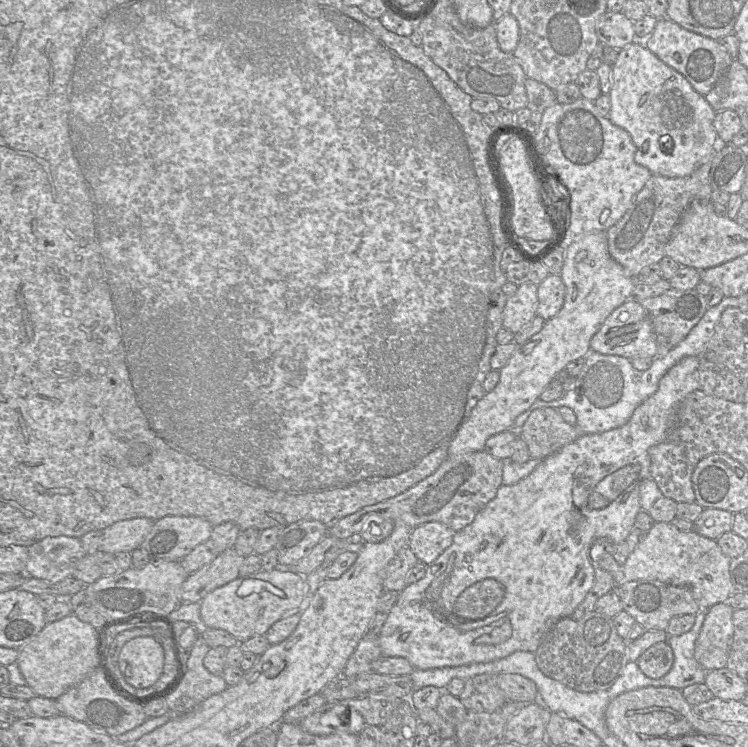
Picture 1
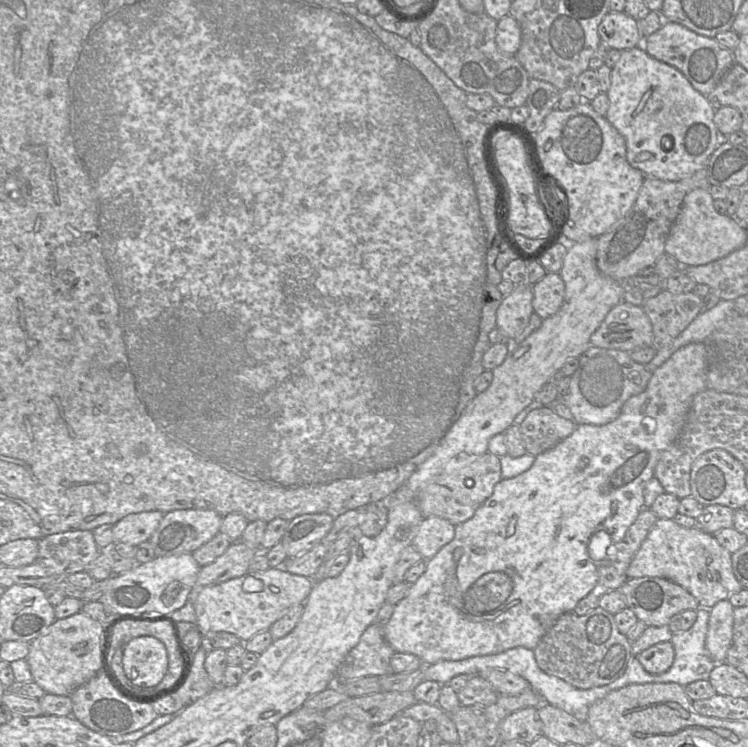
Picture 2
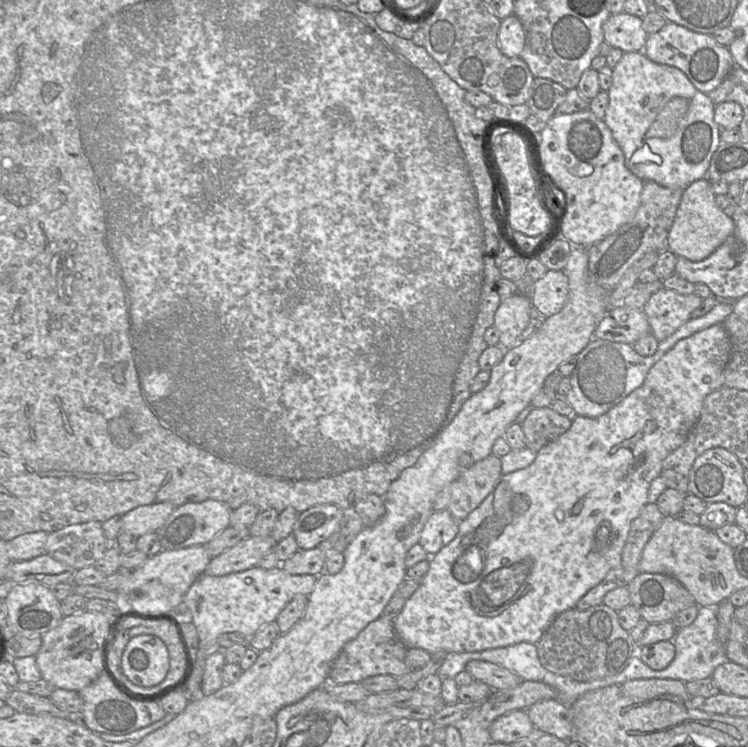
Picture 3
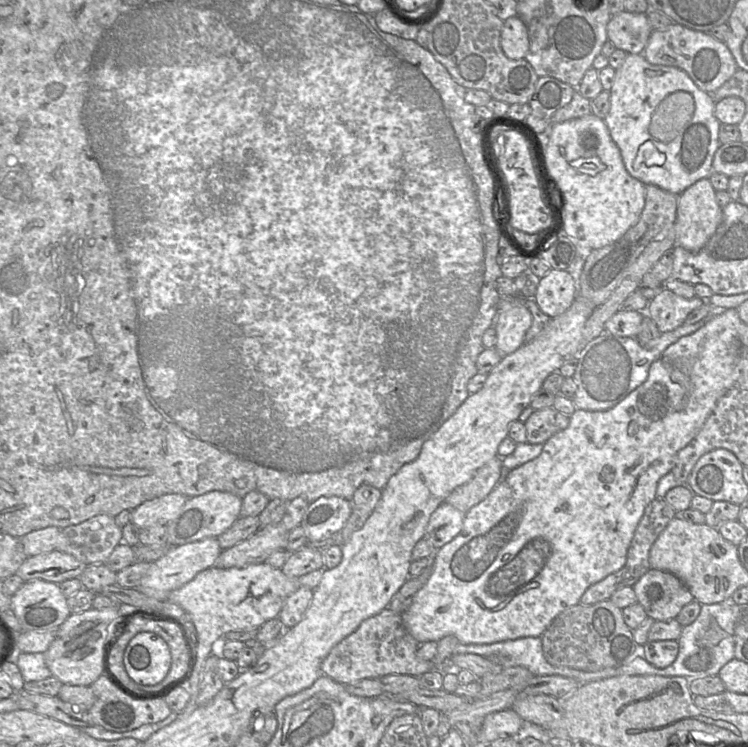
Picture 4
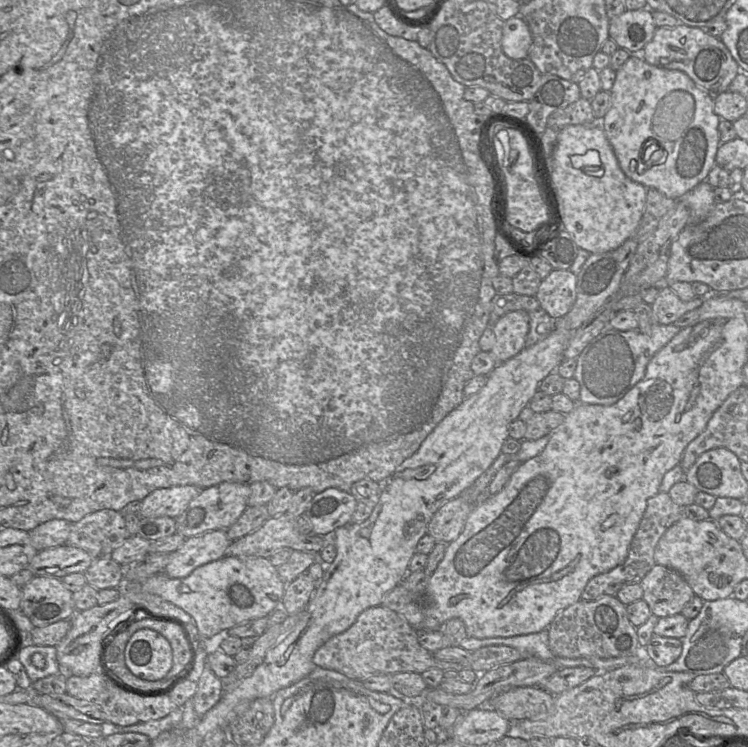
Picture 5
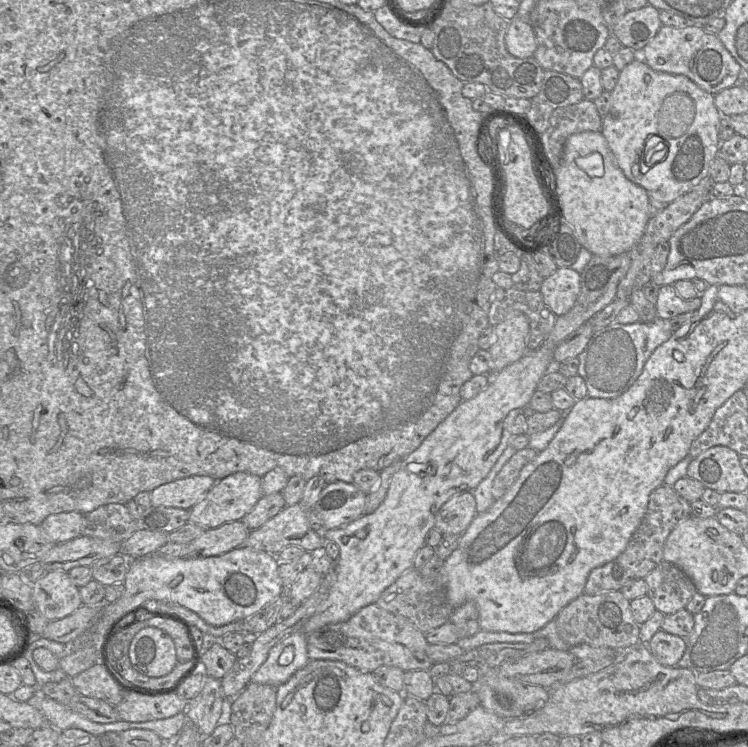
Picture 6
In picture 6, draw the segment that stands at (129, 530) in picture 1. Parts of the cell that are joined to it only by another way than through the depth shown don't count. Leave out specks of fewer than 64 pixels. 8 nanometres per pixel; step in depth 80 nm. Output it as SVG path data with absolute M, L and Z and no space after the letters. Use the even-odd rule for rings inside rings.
M193 475L168 482L150 492L151 505L190 510L216 482L207 475Z

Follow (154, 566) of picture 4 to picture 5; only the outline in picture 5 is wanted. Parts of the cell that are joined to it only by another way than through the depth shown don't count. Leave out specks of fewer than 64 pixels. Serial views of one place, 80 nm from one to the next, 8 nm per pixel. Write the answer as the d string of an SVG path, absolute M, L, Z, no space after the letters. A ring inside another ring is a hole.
M223 529L187 538L180 548L169 554L164 572L170 578L185 578L196 568L223 558L231 543Z

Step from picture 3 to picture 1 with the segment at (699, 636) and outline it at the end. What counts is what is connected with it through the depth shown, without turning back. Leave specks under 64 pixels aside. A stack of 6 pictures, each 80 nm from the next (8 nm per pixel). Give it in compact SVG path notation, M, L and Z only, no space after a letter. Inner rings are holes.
M699 607L694 625L688 632L668 637L666 642L672 648L674 662L665 676L653 681L654 686L668 686L682 690L692 684L705 682L708 671L696 661L694 650L708 609Z

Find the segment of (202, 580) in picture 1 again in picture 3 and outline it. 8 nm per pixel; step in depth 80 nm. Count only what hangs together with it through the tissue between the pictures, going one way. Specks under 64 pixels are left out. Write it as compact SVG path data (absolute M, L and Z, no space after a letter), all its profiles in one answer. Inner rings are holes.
M271 535L247 537L211 559L205 574L223 576L258 566L258 562L277 545Z

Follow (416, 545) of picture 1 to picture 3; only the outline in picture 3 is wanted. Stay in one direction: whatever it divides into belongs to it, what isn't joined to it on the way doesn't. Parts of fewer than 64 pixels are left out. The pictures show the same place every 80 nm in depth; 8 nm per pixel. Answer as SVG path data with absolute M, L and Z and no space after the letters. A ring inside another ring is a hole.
M446 510L434 511L430 515L419 539L429 556L436 554L456 537L459 521Z

